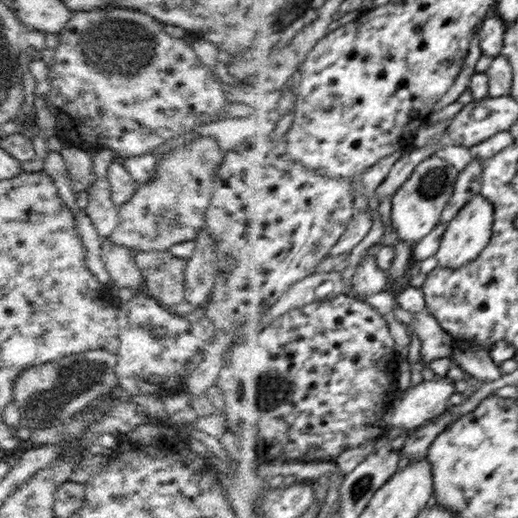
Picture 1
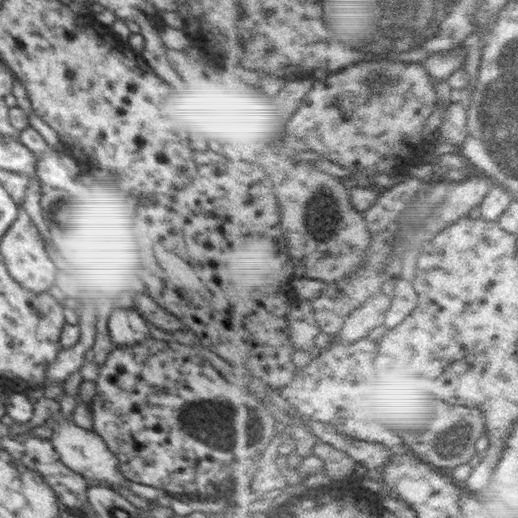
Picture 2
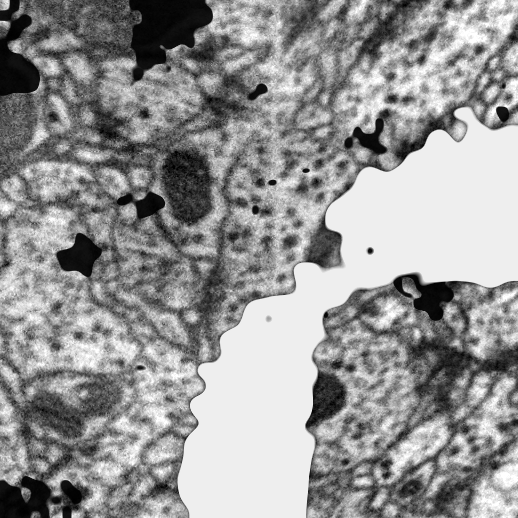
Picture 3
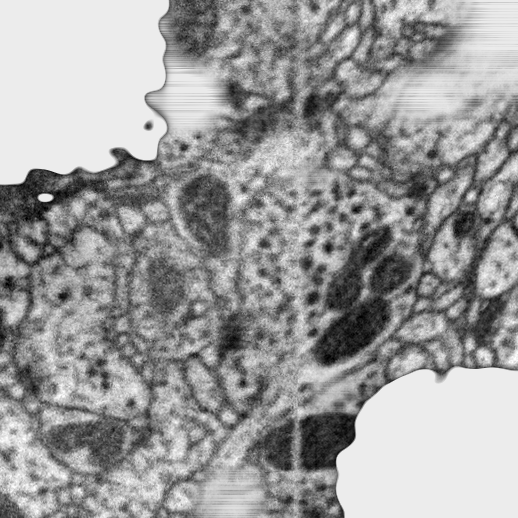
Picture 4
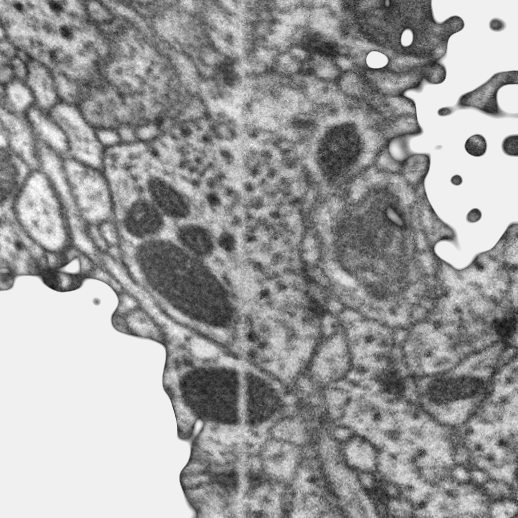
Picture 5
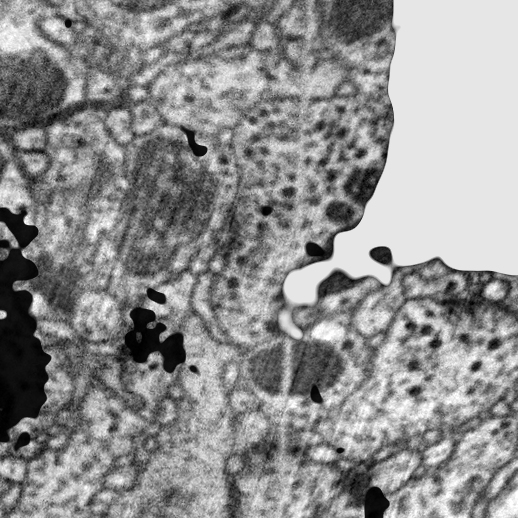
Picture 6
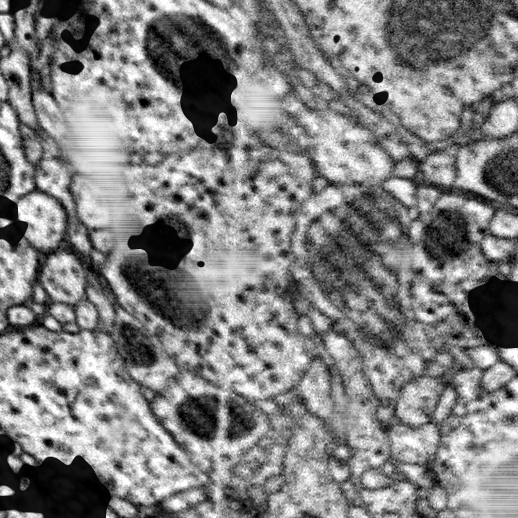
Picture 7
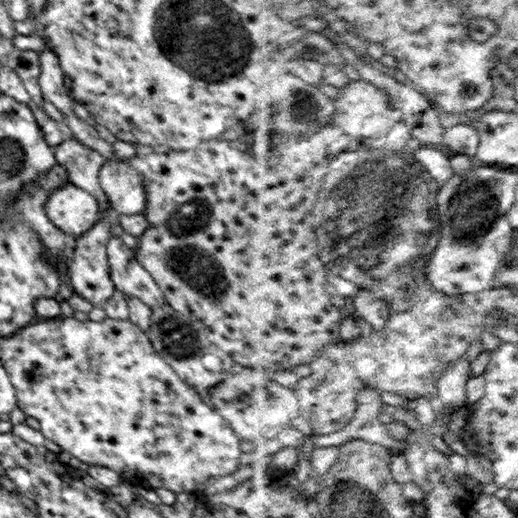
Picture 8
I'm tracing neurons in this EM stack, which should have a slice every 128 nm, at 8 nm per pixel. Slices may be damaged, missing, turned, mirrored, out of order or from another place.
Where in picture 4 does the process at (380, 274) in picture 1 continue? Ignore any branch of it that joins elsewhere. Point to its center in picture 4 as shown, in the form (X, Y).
(409, 361)

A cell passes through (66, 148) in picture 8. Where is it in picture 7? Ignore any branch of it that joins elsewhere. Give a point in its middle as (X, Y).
(53, 177)

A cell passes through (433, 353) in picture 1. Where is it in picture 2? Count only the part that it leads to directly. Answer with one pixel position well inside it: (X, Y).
(70, 361)

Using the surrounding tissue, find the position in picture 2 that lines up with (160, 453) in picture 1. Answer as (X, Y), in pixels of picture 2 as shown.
(329, 492)

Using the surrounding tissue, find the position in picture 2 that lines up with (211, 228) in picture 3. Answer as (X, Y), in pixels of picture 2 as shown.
(300, 246)

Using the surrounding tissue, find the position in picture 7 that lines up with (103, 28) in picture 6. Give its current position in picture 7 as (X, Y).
(447, 106)

